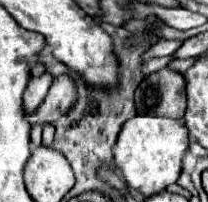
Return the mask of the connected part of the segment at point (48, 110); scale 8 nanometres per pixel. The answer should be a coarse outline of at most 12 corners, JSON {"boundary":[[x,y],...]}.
{"boundary":[[60,74],[30,124],[56,122],[78,100],[76,82]]}

